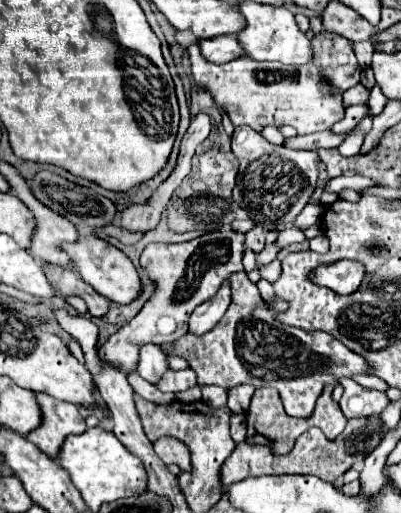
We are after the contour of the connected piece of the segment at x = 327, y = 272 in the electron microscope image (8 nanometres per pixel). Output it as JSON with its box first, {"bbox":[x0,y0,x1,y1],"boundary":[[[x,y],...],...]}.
{"bbox":[311,261,365,295],"boundary":[[[335,261],[329,265],[319,265],[311,271],[311,281],[319,287],[327,287],[339,295],[349,295],[359,289],[365,275],[365,267],[359,261]]]}

